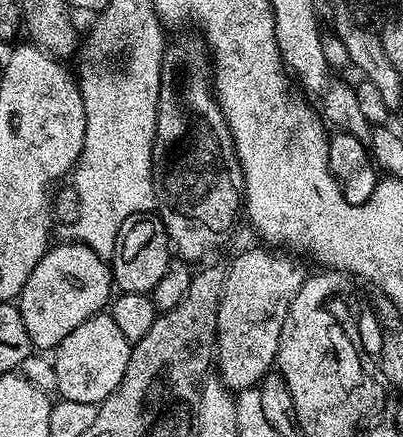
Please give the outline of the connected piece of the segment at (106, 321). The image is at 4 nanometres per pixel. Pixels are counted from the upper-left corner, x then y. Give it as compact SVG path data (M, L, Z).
M102 311L85 319L53 349L58 396L73 403L98 405L123 381L125 367L129 367L131 347L132 342L121 335L110 312Z

